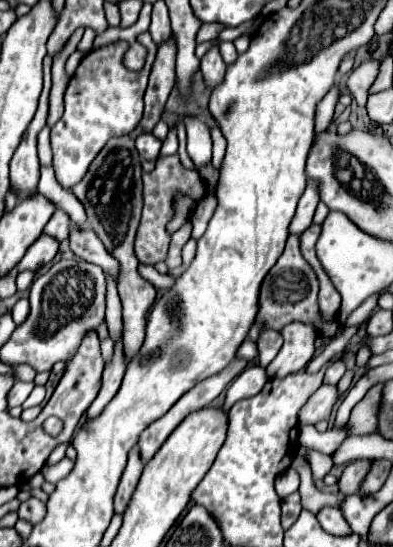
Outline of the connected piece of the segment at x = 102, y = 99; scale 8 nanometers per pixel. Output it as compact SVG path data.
M149 32L139 34L137 42L141 42L149 50L143 70L131 72L123 66L121 60L129 44L125 40L117 40L85 54L69 80L69 86L65 90L65 112L51 128L53 168L57 182L65 190L71 190L83 180L89 164L109 138L131 134L143 116L143 94L147 88L147 76L157 54L157 46L155 42L151 42Z

